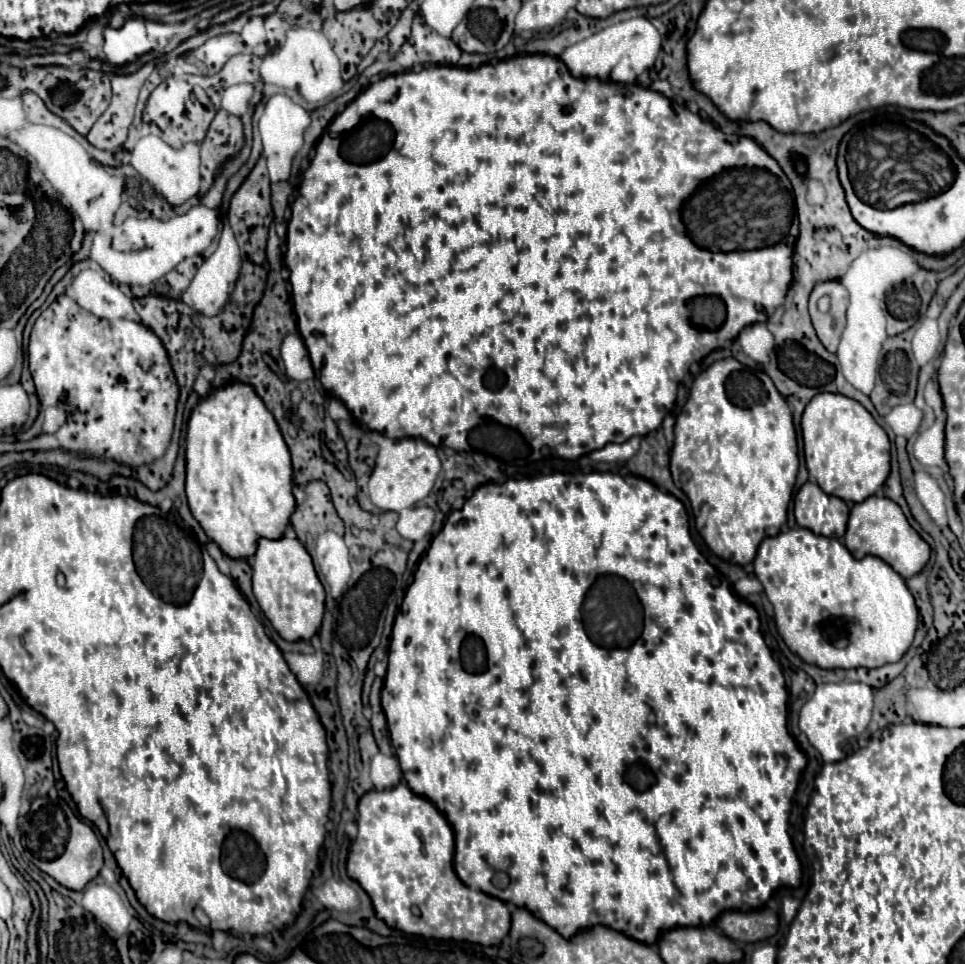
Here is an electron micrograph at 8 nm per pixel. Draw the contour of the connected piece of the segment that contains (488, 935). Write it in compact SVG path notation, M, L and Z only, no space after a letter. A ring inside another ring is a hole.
M405 782L389 790L369 790L357 804L359 834L353 840L347 856L347 874L357 880L369 894L377 918L387 926L399 928L407 934L427 938L453 938L473 944L493 946L507 936L511 918L505 902L487 896L481 890L467 888L453 870L453 828L445 816L423 796L411 792Z

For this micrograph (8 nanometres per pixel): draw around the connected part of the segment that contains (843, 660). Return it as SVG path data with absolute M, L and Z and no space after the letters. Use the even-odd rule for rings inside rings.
M791 528L787 532L779 532L777 536L769 536L767 540L761 542L757 556L753 560L755 566L755 576L759 578L759 582L763 584L763 590L769 598L769 602L773 604L775 610L775 618L777 618L777 632L781 634L781 638L785 640L785 644L799 654L807 664L815 664L819 668L879 668L883 664L889 662L897 662L901 660L901 656L907 652L907 648L913 642L915 630L917 630L917 606L915 600L909 592L909 588L905 586L905 580L883 560L879 560L877 556L865 556L861 560L853 558L851 552L835 538L827 538L827 536L817 536L807 528Z

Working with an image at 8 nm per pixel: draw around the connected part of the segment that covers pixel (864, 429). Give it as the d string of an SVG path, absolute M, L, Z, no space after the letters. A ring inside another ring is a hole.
M833 392L813 396L801 418L801 432L809 476L823 492L847 502L863 502L873 496L889 476L889 438L857 400Z

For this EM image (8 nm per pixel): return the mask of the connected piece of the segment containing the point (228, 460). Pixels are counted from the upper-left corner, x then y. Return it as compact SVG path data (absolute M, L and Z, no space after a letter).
M225 384L219 386L215 390L211 390L211 394L207 394L191 412L191 418L187 422L187 436L185 436L185 460L187 460L187 480L185 480L185 490L187 490L187 498L189 498L189 508L195 516L195 520L201 524L201 528L207 532L207 536L219 544L219 548L231 556L231 558L245 558L255 554L255 544L257 540L263 538L281 538L283 530L289 522L289 516L295 510L295 498L291 492L291 458L289 458L289 450L287 444L281 436L281 430L273 418L273 414L267 410L267 406L263 404L263 400L259 400L255 388L251 388L249 384Z

